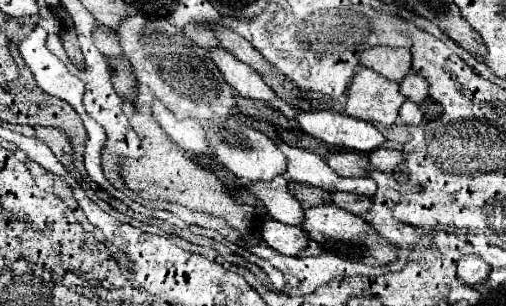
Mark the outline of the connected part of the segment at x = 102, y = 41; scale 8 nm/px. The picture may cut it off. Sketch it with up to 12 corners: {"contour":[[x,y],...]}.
{"contour":[[100,25],[94,33],[96,47],[106,57],[122,57],[114,31]]}

